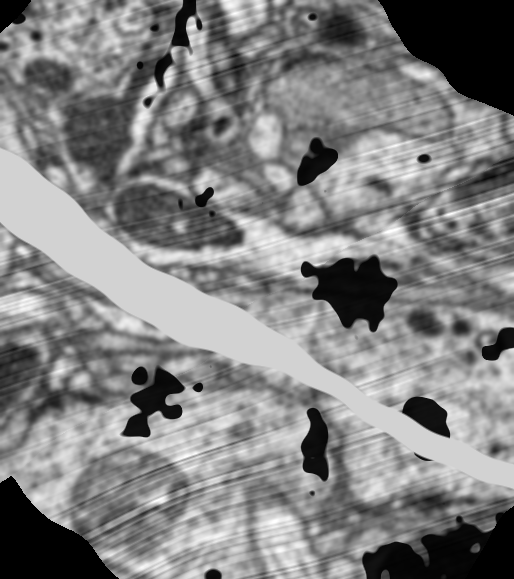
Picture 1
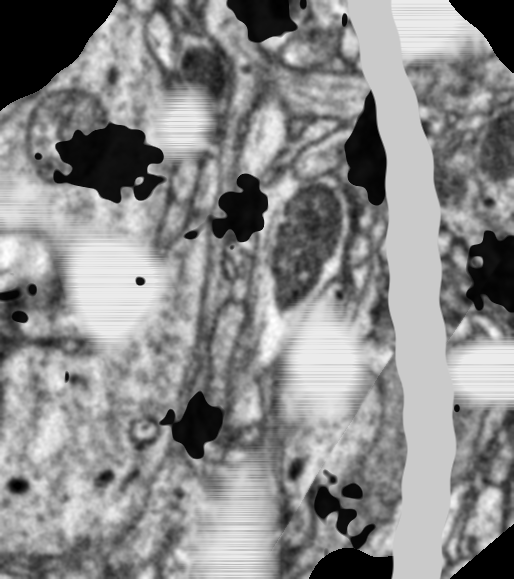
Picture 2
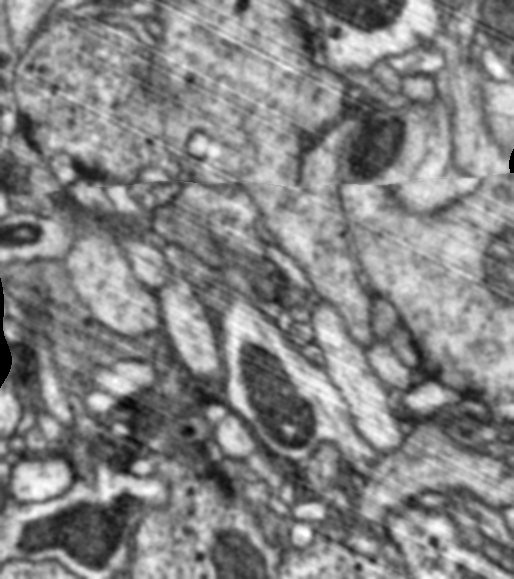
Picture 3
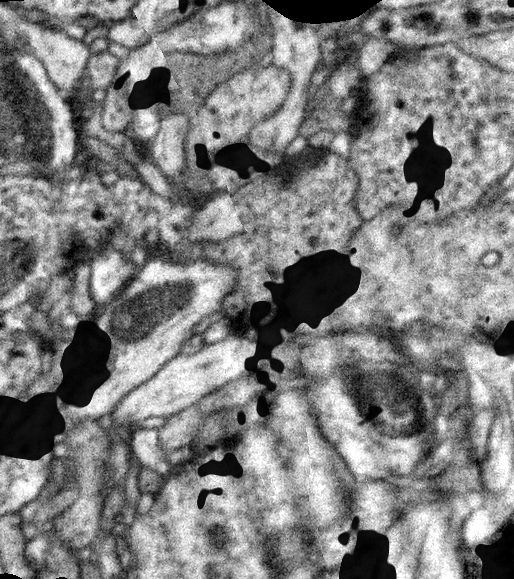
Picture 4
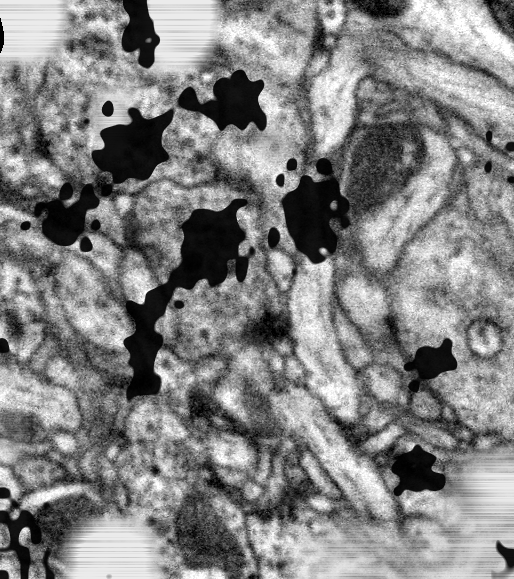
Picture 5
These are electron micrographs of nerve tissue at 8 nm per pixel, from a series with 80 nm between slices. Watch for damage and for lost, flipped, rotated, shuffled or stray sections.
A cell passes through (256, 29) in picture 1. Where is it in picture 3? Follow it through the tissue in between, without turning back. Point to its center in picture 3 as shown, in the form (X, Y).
(32, 481)

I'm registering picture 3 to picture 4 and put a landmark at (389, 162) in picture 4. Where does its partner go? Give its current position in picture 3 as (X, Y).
(131, 150)

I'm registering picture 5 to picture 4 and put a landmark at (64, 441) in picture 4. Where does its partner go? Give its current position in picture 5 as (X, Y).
(386, 491)

